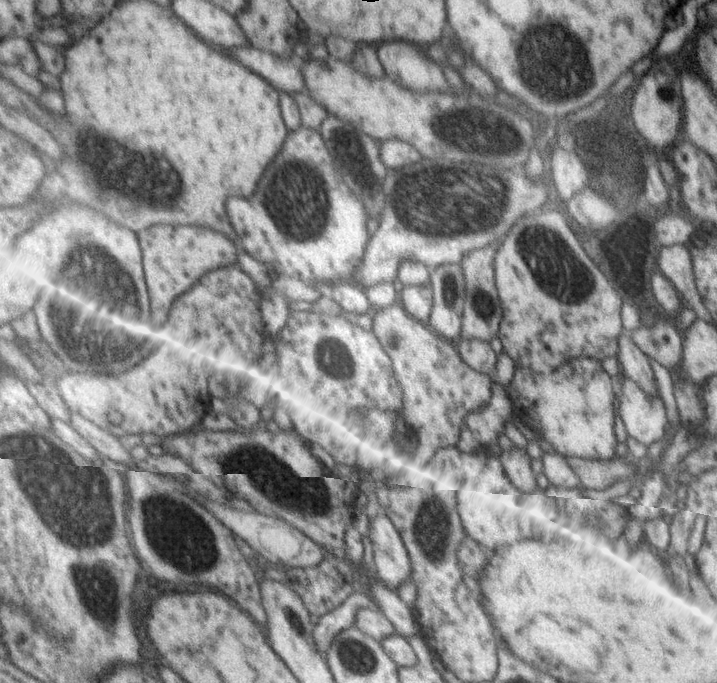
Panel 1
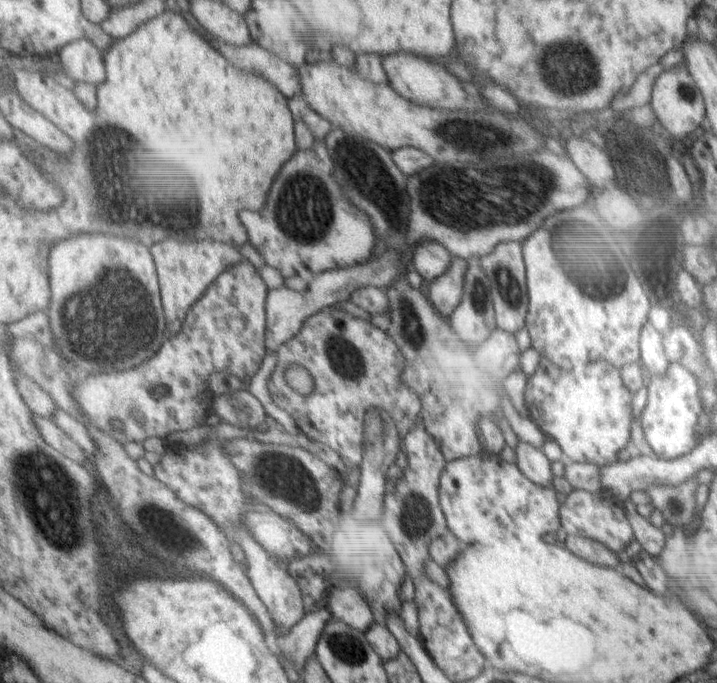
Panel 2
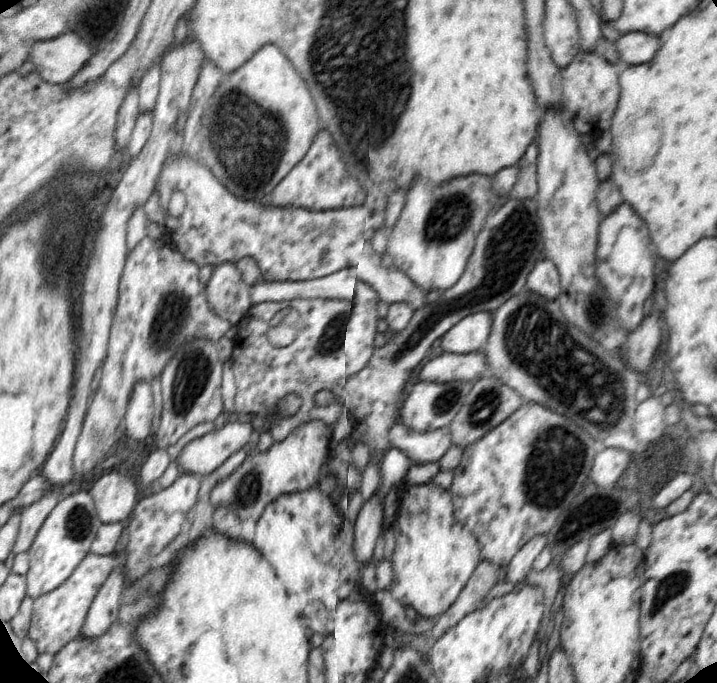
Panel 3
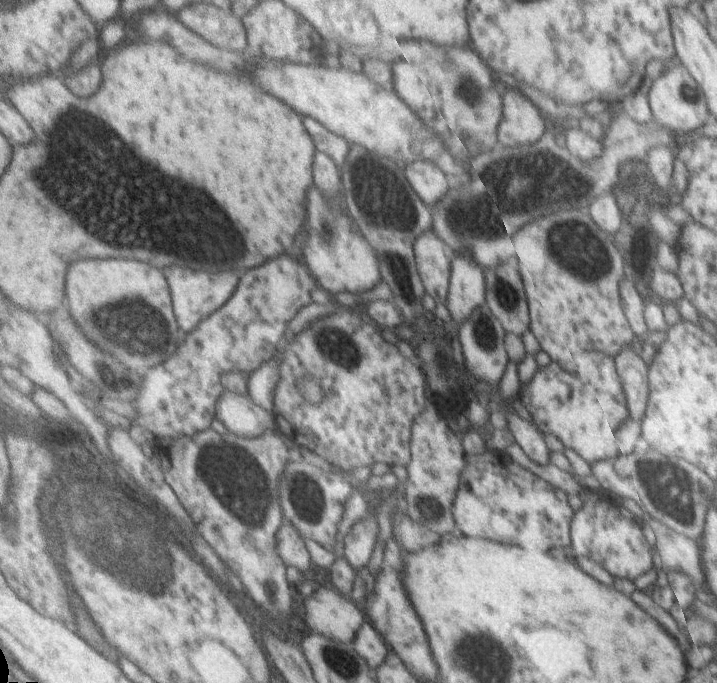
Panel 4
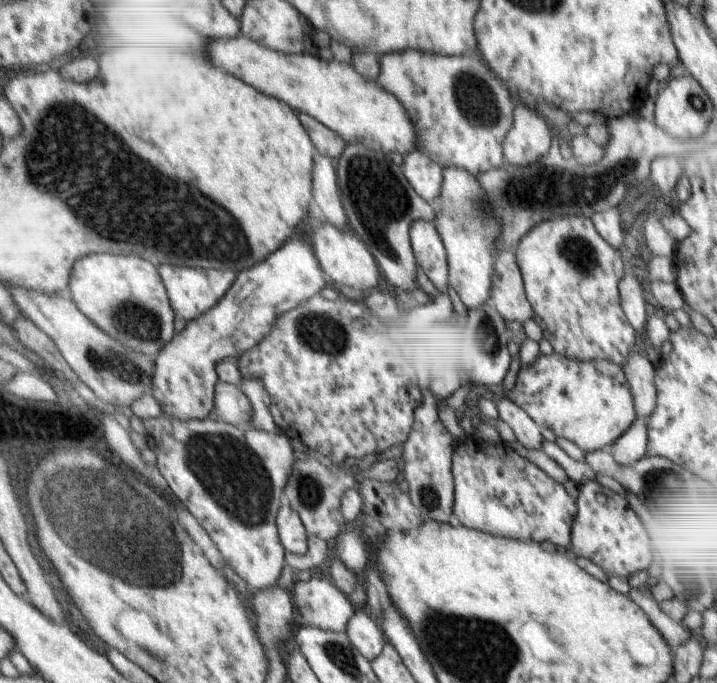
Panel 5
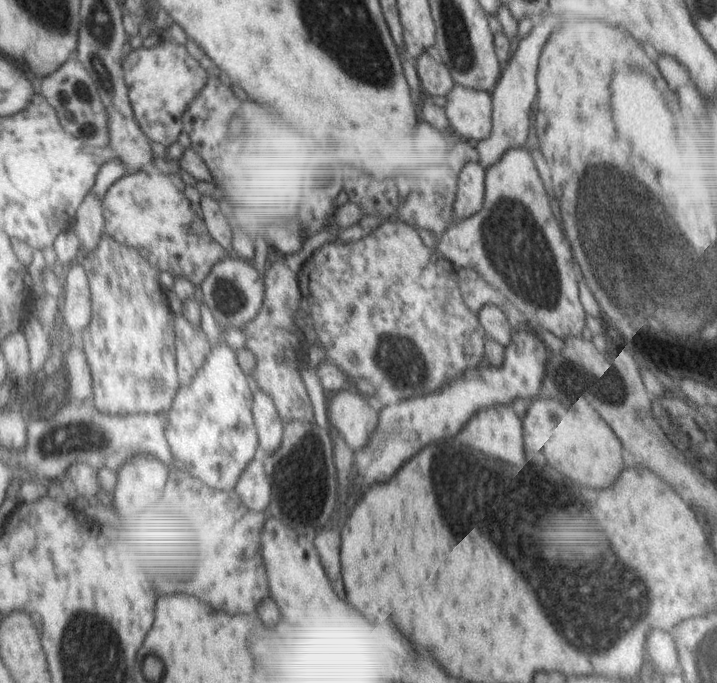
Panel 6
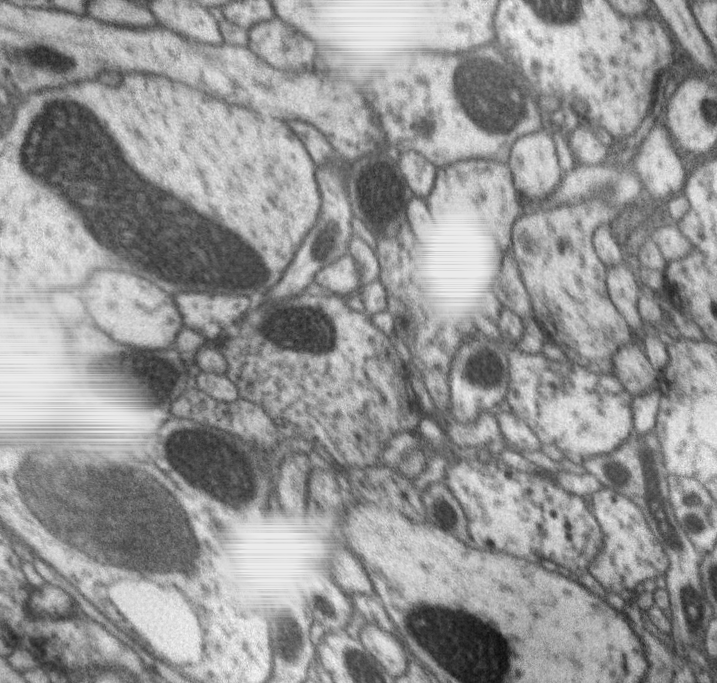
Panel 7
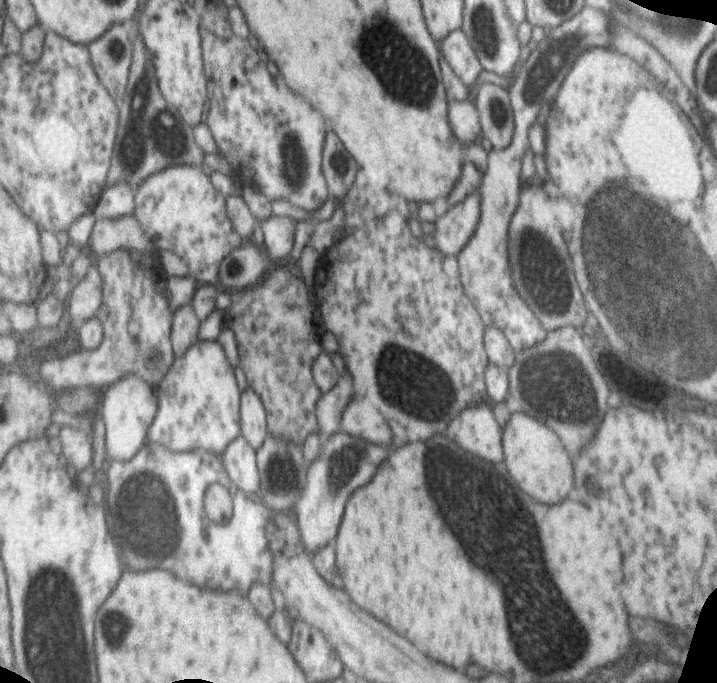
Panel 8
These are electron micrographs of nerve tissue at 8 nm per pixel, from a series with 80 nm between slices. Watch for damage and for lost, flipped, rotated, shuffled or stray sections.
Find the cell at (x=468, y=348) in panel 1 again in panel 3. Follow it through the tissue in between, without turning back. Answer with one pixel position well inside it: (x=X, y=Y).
(x=429, y=449)

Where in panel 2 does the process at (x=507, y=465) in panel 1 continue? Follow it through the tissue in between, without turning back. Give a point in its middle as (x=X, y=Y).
(x=533, y=462)

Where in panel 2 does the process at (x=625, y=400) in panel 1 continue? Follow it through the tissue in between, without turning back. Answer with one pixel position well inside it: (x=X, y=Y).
(x=670, y=418)

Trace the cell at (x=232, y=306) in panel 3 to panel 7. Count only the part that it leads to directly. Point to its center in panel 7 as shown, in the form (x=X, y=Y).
(x=225, y=390)

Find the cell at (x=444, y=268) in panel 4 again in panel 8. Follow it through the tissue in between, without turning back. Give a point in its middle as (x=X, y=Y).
(x=252, y=425)

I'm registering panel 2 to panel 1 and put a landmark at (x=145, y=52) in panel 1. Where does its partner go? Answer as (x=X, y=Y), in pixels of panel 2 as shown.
(x=173, y=58)

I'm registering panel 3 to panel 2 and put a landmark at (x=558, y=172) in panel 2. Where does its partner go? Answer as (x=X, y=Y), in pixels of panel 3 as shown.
(x=614, y=403)

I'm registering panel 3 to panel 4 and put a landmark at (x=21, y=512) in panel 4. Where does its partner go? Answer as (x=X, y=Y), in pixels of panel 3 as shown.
(x=39, y=139)

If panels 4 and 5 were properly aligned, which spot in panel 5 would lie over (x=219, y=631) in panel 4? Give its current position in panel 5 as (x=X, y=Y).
(x=215, y=622)

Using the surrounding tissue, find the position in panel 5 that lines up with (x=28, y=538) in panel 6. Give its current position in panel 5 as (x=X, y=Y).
(x=625, y=73)

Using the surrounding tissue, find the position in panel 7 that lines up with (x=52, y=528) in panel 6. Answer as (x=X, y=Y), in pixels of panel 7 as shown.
(x=611, y=98)

